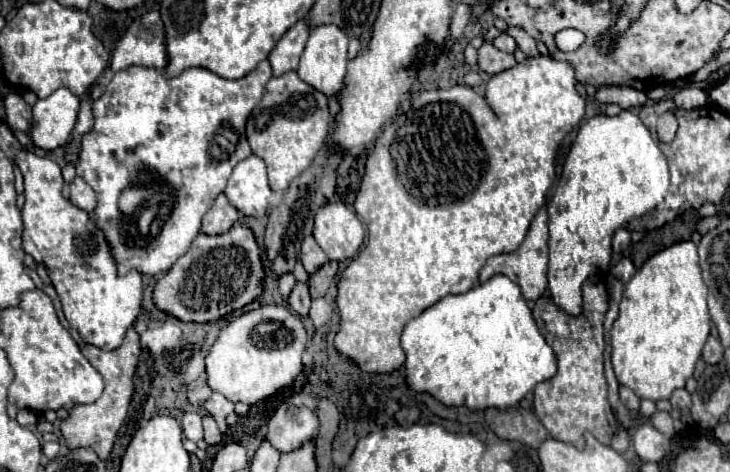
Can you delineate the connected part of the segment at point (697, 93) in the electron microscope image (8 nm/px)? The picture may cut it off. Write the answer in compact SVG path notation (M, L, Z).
M682 88L674 94L674 104L678 108L684 110L692 110L692 108L702 108L708 104L708 96L704 90L700 88Z

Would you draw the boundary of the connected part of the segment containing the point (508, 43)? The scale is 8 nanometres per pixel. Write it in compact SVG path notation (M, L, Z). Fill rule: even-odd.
M502 32L498 38L494 38L492 44L494 44L496 48L504 50L504 52L514 52L514 50L516 50L516 40L514 40L510 34L504 34L504 32Z

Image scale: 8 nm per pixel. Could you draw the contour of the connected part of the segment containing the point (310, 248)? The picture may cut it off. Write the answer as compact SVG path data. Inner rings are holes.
M308 236L308 238L302 242L300 260L302 260L306 272L308 272L308 274L314 274L322 264L328 262L328 256L326 256L326 252L316 244L316 240L314 240L312 236Z

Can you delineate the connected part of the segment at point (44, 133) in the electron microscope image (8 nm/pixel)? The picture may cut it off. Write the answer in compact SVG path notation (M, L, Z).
M58 88L34 104L30 136L38 148L56 150L64 146L76 126L80 100L68 88Z

